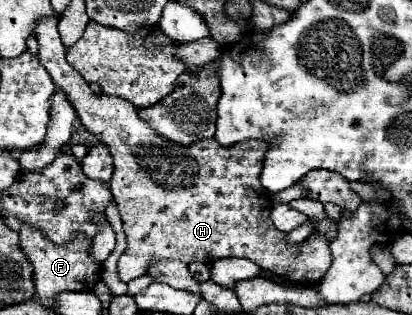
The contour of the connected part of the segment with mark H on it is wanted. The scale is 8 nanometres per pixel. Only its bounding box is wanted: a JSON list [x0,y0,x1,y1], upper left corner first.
[35,17,333,285]

